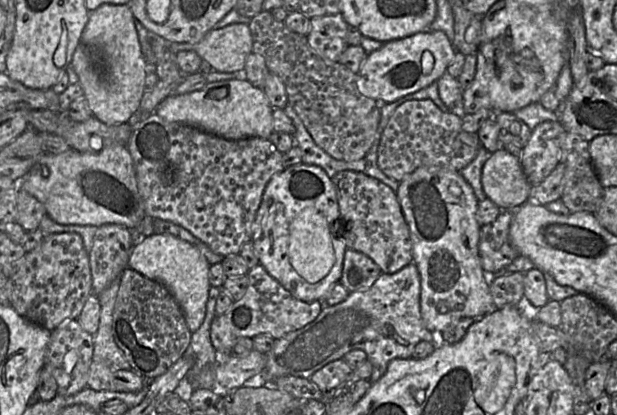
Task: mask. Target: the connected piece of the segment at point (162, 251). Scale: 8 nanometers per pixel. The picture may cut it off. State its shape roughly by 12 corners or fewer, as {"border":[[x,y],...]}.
{"border":[[170,234],[133,246],[132,270],[166,287],[191,333],[205,319],[211,265]]}

